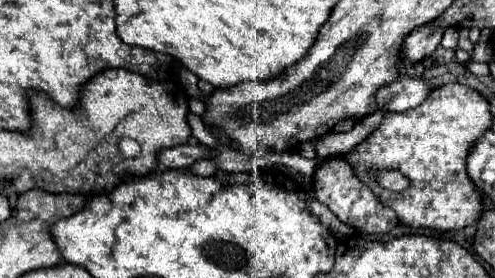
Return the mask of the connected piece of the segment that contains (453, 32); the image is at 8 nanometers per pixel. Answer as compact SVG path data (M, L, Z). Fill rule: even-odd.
M451 26L451 28L445 30L445 36L441 40L441 46L453 50L453 48L457 48L457 38L459 38L459 28L457 26Z

